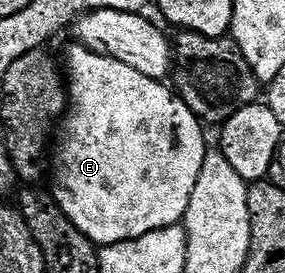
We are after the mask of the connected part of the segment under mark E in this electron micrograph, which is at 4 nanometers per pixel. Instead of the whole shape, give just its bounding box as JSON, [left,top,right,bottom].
[52,43,208,247]

